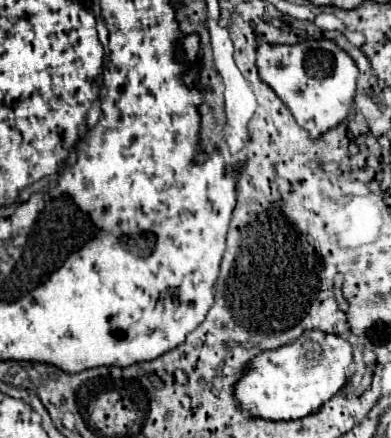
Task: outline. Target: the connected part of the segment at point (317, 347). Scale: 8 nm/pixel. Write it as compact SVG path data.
M304 331L288 345L258 353L234 383L232 393L236 395L240 409L250 413L250 417L266 421L300 419L314 413L342 389L350 377L350 365L352 347L344 337L322 331Z

